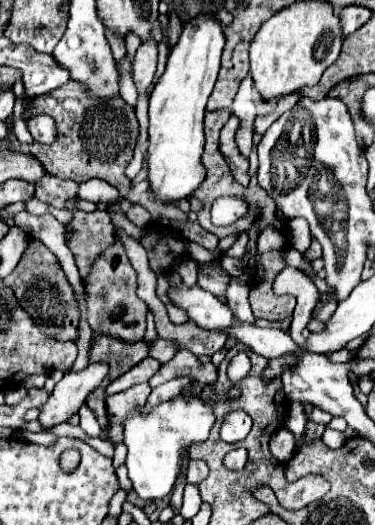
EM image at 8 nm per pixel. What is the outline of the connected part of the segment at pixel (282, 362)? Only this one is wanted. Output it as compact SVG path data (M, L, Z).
M285 356L285 358L277 358L277 360L269 360L269 368L263 372L263 380L271 380L275 376L281 376L283 368L291 366L295 362L295 356Z

